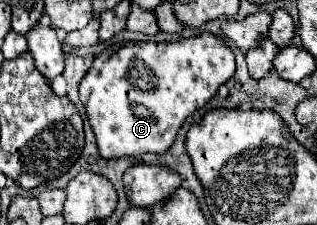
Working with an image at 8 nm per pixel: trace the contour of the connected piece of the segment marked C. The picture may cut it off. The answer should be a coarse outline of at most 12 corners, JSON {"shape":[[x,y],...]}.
{"shape":[[201,33],[95,57],[79,97],[103,159],[165,153],[233,77]]}

